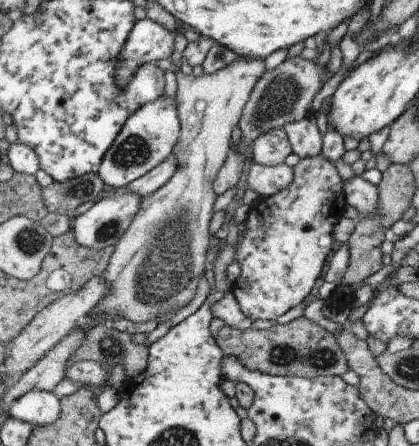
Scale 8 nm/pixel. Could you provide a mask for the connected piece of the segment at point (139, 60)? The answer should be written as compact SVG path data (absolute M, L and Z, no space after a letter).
M140 20L131 32L131 38L121 56L121 64L117 70L119 84L127 88L141 66L171 58L175 50L177 29L173 32L155 20Z

